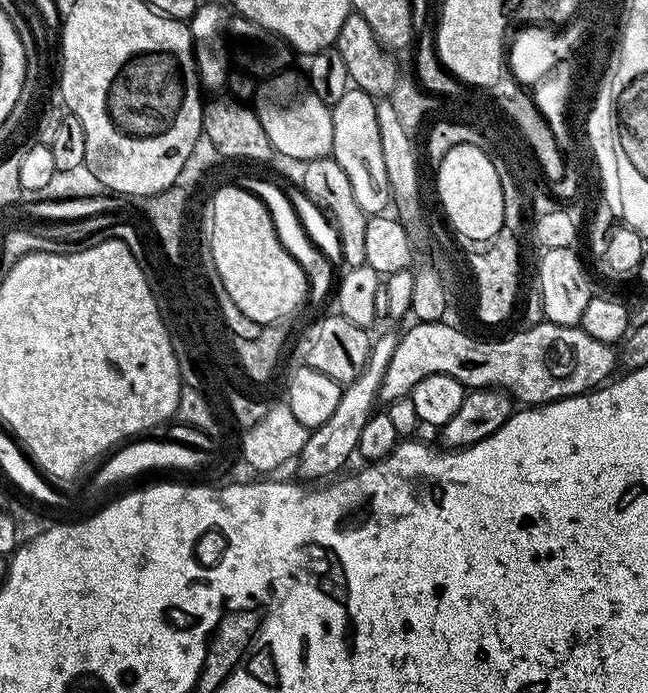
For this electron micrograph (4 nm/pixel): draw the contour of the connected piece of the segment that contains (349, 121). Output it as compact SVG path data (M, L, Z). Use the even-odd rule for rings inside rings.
M349 86L338 103L331 107L334 142L330 156L350 178L355 201L368 216L387 213L393 199L392 187L387 182L385 155L382 154L377 103L377 97L366 94L366 90Z

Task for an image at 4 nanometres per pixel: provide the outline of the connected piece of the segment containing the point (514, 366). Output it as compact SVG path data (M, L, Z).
M416 322L411 325L413 328L399 333L394 355L390 358L390 366L386 366L386 378L382 378L380 387L380 400L385 405L411 397L414 386L422 382L422 378L446 374L464 385L465 389L503 389L513 401L521 400L521 405L539 406L549 404L551 400L583 396L584 393L601 387L611 377L608 375L618 368L617 349L613 345L598 342L598 338L590 338L590 334L586 334L579 326L541 322L533 328L524 328L505 340L475 340L470 333L448 323Z

